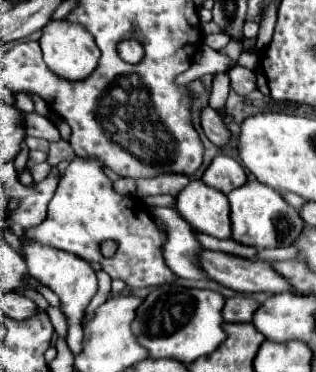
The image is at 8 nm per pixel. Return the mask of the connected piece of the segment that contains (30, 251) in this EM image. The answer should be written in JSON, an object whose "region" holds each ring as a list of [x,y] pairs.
{"region":[[[23,242],[23,256],[25,262],[29,266],[29,272],[45,286],[49,286],[59,300],[63,302],[63,312],[67,314],[69,320],[69,336],[67,336],[67,344],[71,348],[73,354],[79,354],[79,350],[83,350],[83,328],[81,328],[81,318],[83,312],[87,308],[87,304],[91,302],[91,298],[97,292],[97,276],[95,270],[91,268],[89,262],[85,262],[83,258],[75,256],[75,254],[67,254],[61,250],[55,250],[51,246],[39,246],[37,242]]]}

